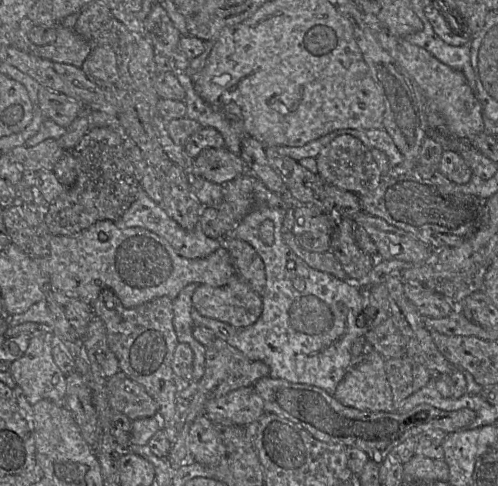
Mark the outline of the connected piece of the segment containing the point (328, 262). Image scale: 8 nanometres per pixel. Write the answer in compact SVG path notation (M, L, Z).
M291 231L283 234L283 240L295 255L302 259L311 268L330 274L339 280L349 280L341 263L332 252L316 253L305 250L297 243Z

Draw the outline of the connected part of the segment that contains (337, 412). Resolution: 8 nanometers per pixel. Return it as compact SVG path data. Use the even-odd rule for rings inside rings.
M264 377L254 383L267 414L276 414L302 427L311 436L326 443L337 443L364 451L376 464L381 465L390 451L410 437L420 437L426 431L439 429L446 433L467 428L476 418L469 408L445 411L429 404L421 404L406 413L373 412L345 406L325 390L284 379Z

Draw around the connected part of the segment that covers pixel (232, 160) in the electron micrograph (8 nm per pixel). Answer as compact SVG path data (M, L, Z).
M207 148L193 159L193 176L225 184L246 172L242 159L227 148Z

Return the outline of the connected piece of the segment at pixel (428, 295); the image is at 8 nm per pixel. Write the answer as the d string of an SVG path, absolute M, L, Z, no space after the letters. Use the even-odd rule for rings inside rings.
M403 282L403 284L406 297L416 306L425 319L445 318L456 309L456 306L444 296L421 283Z

